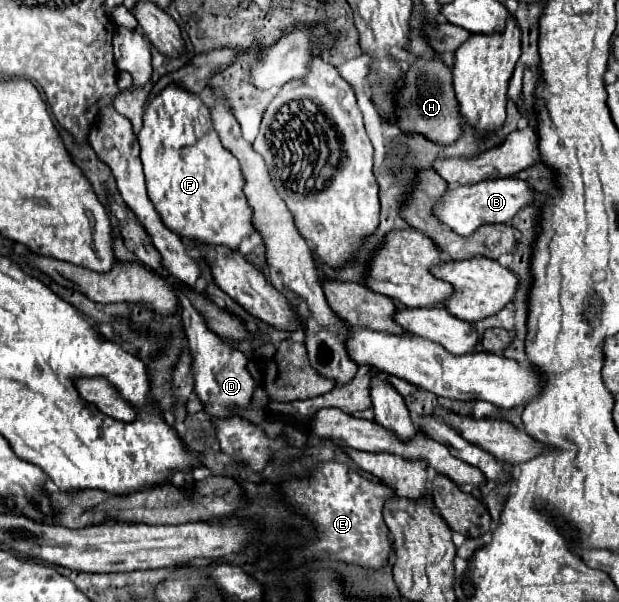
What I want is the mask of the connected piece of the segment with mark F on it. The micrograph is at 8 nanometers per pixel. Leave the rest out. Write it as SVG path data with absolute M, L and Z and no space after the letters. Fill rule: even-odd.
M168 85L162 93L158 93L144 111L144 127L138 135L138 143L148 197L158 211L162 223L180 239L212 247L222 245L234 251L244 239L248 239L256 231L252 223L252 207L248 205L248 199L244 195L246 181L242 179L238 159L234 159L234 155L224 149L218 133L212 127L208 107L200 99L196 99L194 93L188 93L178 85Z

